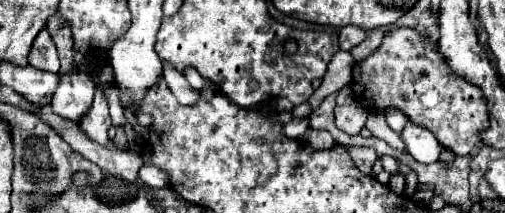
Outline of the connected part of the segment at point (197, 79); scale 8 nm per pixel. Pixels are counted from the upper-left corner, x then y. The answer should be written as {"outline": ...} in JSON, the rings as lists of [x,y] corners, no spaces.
{"outline":[[[186,68],[184,70],[184,76],[188,80],[189,84],[194,88],[195,90],[202,90],[204,87],[204,80],[200,76],[200,74],[194,69],[194,68]]]}

